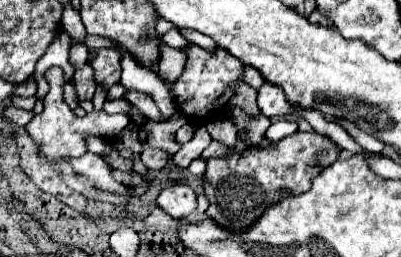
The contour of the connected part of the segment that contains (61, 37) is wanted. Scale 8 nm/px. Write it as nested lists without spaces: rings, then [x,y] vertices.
[[[60,30],[58,32],[58,36],[56,36],[56,40],[50,44],[50,48],[48,48],[48,52],[40,58],[40,62],[36,64],[36,72],[34,72],[34,78],[36,78],[36,82],[38,82],[38,94],[36,94],[36,98],[38,100],[43,100],[44,96],[48,94],[48,82],[44,80],[44,72],[50,68],[50,66],[60,66],[62,70],[64,70],[64,74],[68,74],[68,76],[72,76],[74,74],[74,68],[70,66],[70,62],[68,62],[68,36],[66,36],[66,32],[64,30]]]

